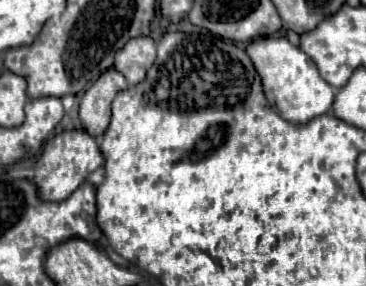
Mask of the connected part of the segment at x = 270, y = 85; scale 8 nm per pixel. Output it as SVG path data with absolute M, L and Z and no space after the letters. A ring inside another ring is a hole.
M264 37L256 39L248 45L246 53L250 55L258 75L262 77L264 93L268 103L276 113L280 113L286 121L304 125L314 117L326 115L332 111L334 93L330 85L320 77L316 65L308 55L304 55L298 47L294 47L286 37Z

